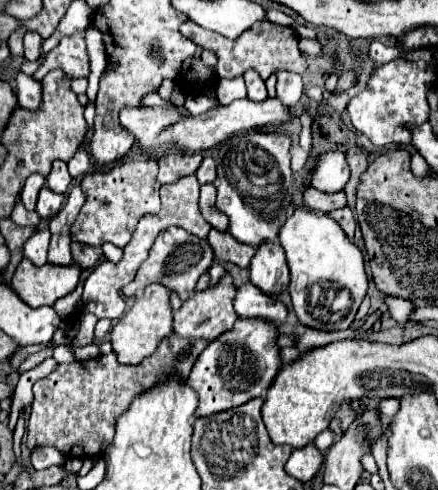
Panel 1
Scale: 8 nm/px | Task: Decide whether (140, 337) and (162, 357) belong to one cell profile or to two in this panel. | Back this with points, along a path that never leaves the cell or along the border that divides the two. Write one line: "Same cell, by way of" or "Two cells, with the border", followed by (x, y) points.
Two cells, with the border (130, 365), (137, 365), (144, 359), (152, 356), (153, 352), (159, 347), (161, 340), (164, 340), (165, 336), (171, 335), (173, 332)

